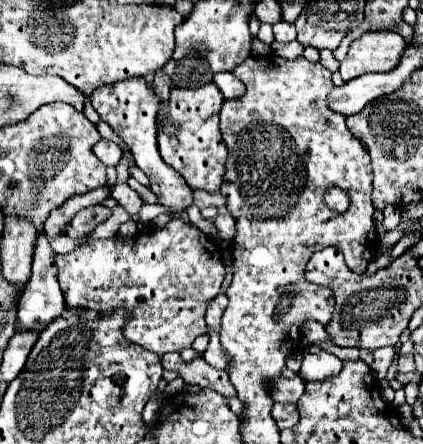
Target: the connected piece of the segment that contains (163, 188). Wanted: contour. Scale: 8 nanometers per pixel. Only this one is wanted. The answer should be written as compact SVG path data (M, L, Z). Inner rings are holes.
M129 77L125 81L95 89L91 95L91 105L99 113L101 121L105 121L125 141L125 145L133 153L135 165L149 177L149 189L157 195L159 205L167 207L171 213L183 213L189 205L193 205L193 189L175 169L165 165L165 161L157 153L155 117L159 109L159 97L149 87L145 77Z

